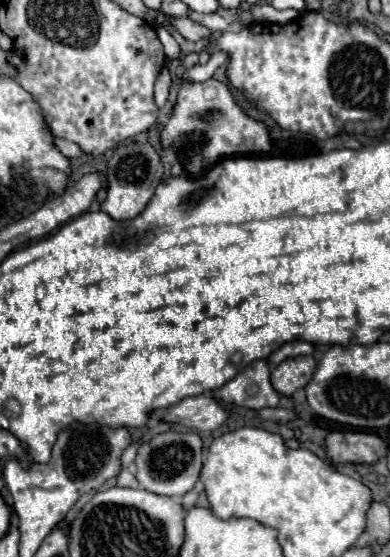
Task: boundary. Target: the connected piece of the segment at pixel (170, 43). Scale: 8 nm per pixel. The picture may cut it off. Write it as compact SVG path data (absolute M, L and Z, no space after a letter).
M156 28L156 34L158 34L158 38L160 38L160 42L162 42L162 46L164 46L164 52L166 52L166 56L170 56L170 58L178 58L178 52L180 52L180 48L178 48L178 44L176 44L176 40L166 32L166 28Z

